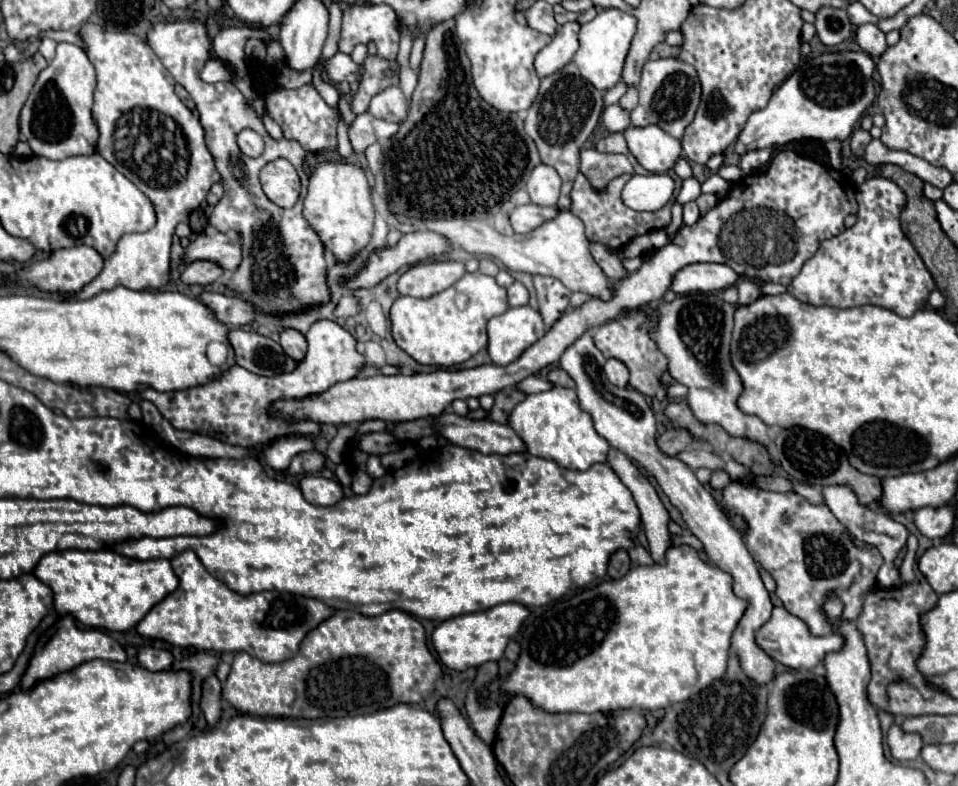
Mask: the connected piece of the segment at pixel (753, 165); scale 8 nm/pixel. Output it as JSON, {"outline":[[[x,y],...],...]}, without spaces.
{"outline":[[[757,149],[753,152],[747,152],[743,158],[741,158],[741,164],[739,168],[743,170],[743,174],[750,175],[757,170],[764,169],[772,158],[772,152],[769,149]]]}

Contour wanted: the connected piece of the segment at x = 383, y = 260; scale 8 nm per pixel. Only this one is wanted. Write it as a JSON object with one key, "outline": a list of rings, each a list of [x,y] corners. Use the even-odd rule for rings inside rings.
{"outline":[[[431,230],[405,234],[395,246],[377,248],[369,256],[367,264],[353,278],[347,278],[345,284],[349,290],[373,288],[383,278],[397,272],[401,266],[413,266],[429,256],[445,252],[447,248],[449,242],[441,234],[435,234]]]}

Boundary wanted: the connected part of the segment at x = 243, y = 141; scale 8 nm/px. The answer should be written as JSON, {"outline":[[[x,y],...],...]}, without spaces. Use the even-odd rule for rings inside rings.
{"outline":[[[244,129],[238,136],[238,145],[242,150],[248,150],[248,147],[250,147],[250,152],[251,152],[251,144],[262,144],[262,152],[264,150],[264,143],[261,137],[253,130],[251,129]],[[257,136],[257,138],[255,138]]]}

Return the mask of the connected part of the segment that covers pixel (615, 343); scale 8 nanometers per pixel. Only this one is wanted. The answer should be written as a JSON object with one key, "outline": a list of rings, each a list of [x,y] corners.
{"outline":[[[631,310],[627,316],[615,318],[609,324],[595,328],[591,332],[591,336],[595,340],[595,346],[603,352],[605,358],[617,358],[629,368],[629,372],[631,372],[629,384],[637,392],[663,402],[667,398],[667,388],[669,388],[667,384],[661,382],[661,376],[667,370],[667,356],[663,356],[663,352],[659,352],[659,346],[651,338],[651,330],[657,324],[657,320],[659,320],[657,316],[647,316],[643,310]]]}

